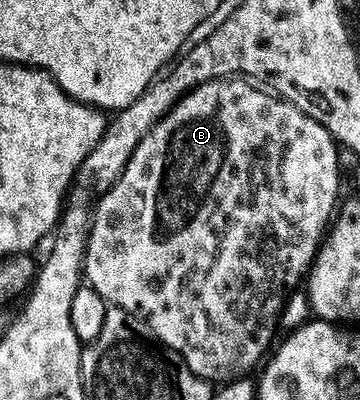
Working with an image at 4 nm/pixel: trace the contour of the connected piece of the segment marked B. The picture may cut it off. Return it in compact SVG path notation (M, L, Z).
M225 78L223 80L211 80L205 84L200 84L194 90L187 92L187 94L153 126L150 130L150 134L146 134L146 138L142 138L142 142L138 142L138 150L134 150L130 162L126 162L123 174L116 179L112 188L109 188L107 192L103 193L103 195L97 199L100 201L97 202L96 208L94 204L94 211L90 216L88 245L84 251L83 279L87 281L90 287L98 293L100 297L103 298L105 304L113 308L126 310L135 316L141 316L150 326L150 330L154 330L154 334L158 334L160 341L166 346L170 346L170 350L174 350L180 357L182 357L186 362L186 366L190 366L190 370L194 370L194 374L198 374L202 379L209 382L231 382L247 377L249 375L248 371L250 371L256 363L259 365L261 361L265 359L266 353L269 349L273 347L274 339L272 340L272 335L276 332L276 324L278 328L278 325L281 323L284 305L289 295L295 293L297 289L299 289L296 287L298 287L299 284L301 287L302 281L307 277L318 255L318 249L322 244L322 237L325 235L326 229L329 227L330 221L333 219L334 209L337 207L338 201L341 199L340 155L342 155L341 149L338 147L336 139L334 139L326 130L326 126L322 126L322 122L318 122L314 118L310 118L302 110L298 110L298 106L294 106L289 100L283 100L280 96L277 96L271 91L265 90L263 87L257 86L255 83L249 82L244 78Z

